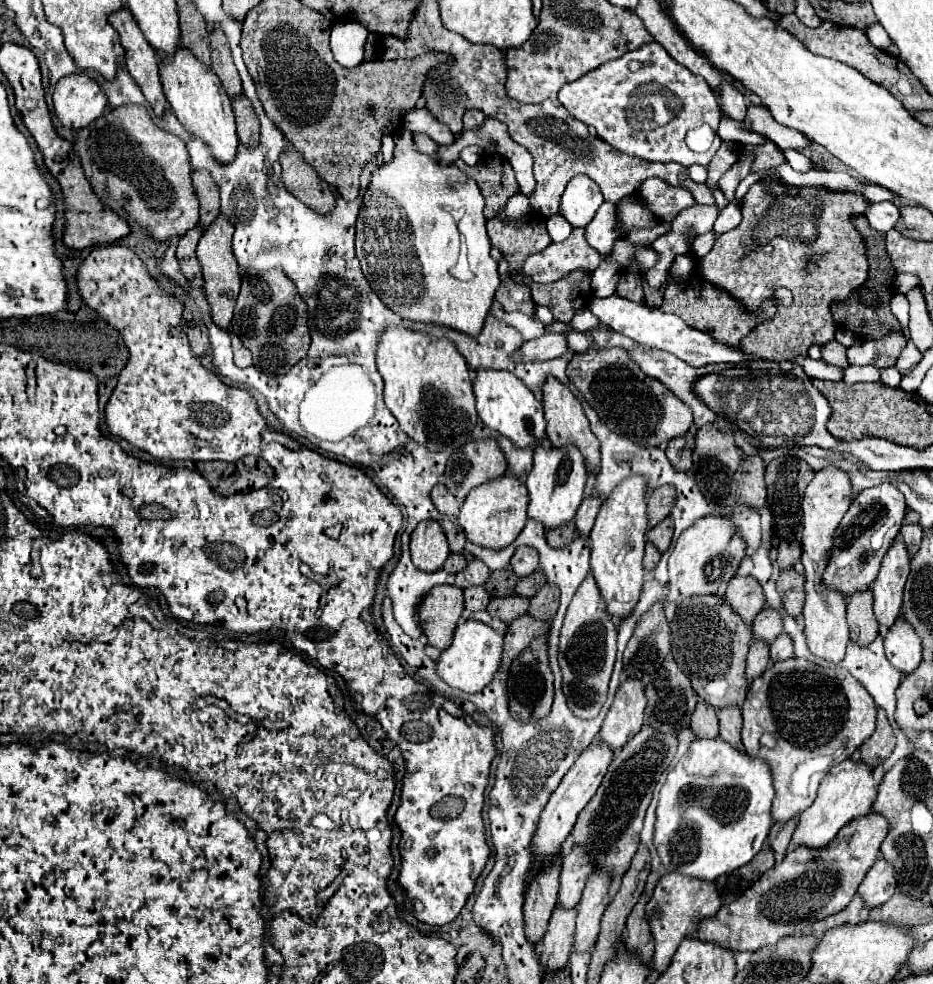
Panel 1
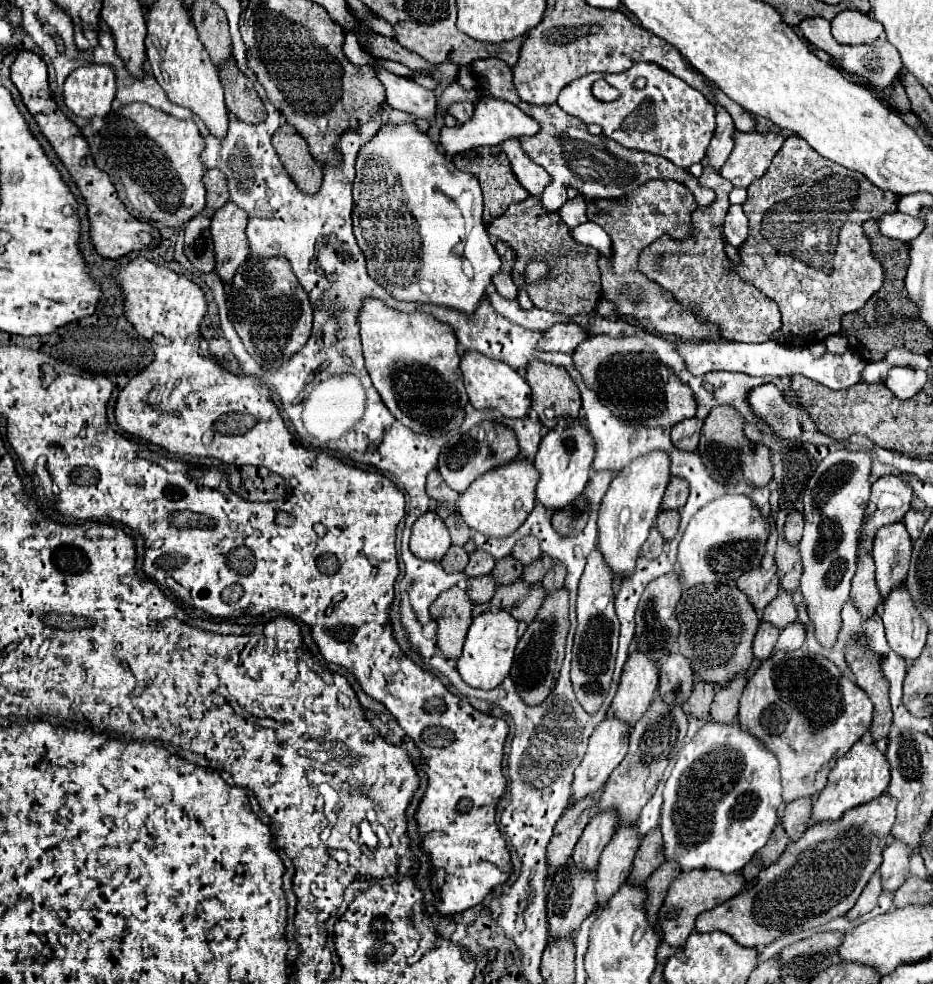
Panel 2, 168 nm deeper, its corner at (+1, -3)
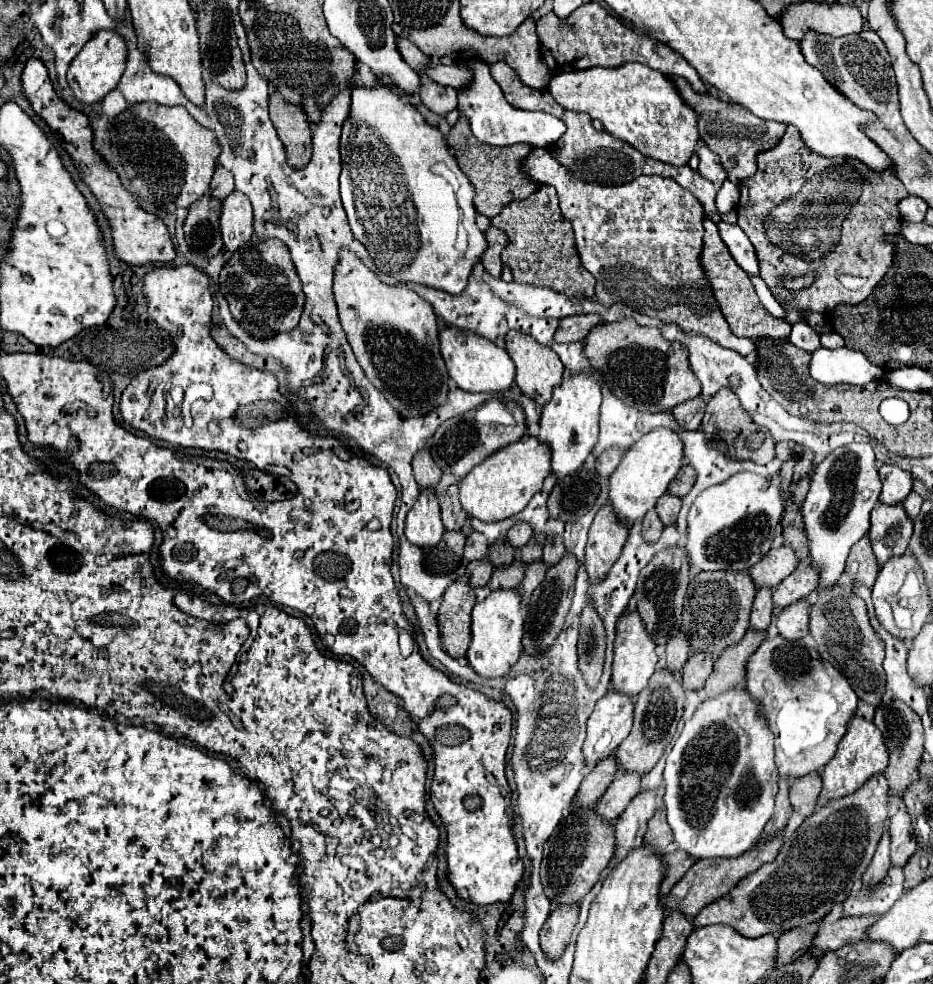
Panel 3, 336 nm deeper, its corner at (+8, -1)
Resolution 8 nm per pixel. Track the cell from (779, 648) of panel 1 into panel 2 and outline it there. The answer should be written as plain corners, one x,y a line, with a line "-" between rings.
794,621
782,629
778,643
776,643
776,649
794,651
794,649
800,649
804,641
806,641
806,625
800,621

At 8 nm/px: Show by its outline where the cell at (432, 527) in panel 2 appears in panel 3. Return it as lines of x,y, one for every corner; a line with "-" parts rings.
421,491
417,503
407,513
405,535
417,547
433,547
443,537
443,523
439,515
439,503
433,491

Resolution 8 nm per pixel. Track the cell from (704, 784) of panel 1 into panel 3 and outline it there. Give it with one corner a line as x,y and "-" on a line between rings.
745,689
727,691
697,707
667,755
663,781
667,823
671,825
675,845
691,855
691,859
739,857
757,843
765,823
773,815
779,777
773,761
771,731
767,731
767,721
757,713
757,703

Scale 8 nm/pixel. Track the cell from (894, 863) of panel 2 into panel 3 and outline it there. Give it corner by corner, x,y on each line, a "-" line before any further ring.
899,809
889,819
889,835
891,835
891,867
903,867
917,851
917,843
911,831
911,819
905,809

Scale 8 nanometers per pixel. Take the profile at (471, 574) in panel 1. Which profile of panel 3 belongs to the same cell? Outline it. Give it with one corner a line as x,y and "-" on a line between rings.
473,531
469,537
467,537
467,543
465,543
465,559
467,561
479,561
479,559
485,559
487,555
487,539
483,535
479,535
477,531

